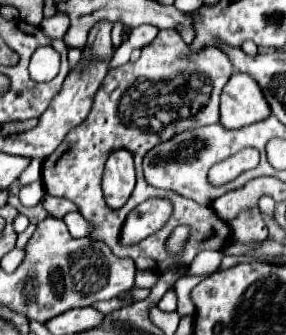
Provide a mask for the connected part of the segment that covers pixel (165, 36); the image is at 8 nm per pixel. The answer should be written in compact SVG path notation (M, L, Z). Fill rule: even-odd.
M172 29L159 30L157 38L141 50L141 56L137 62L129 62L119 70L113 70L103 80L101 88L95 94L93 110L89 118L71 130L71 134L65 136L63 144L43 162L43 186L45 192L51 196L63 196L79 206L79 212L83 218L93 226L93 232L89 234L91 240L107 244L115 256L119 258L131 258L137 266L137 270L149 270L149 272L167 272L177 270L185 264L191 264L191 260L201 250L223 250L231 242L231 228L227 222L223 222L213 210L207 206L199 206L189 198L183 198L181 194L173 190L153 188L145 182L143 176L143 156L147 150L157 146L161 140L169 140L177 132L183 132L185 128L205 126L219 122L219 96L229 78L233 76L233 66L227 54L223 54L217 48L205 48L201 56L189 58L189 46L183 42L179 32ZM125 148L133 154L135 166L137 166L137 186L127 200L127 204L119 210L113 210L105 204L105 196L101 192L101 176L103 166L111 152ZM151 196L165 196L171 198L175 212L165 228L151 234L149 238L141 240L141 244L133 248L121 248L117 244L117 230L121 230L121 224L125 216L143 200ZM179 224L189 224L193 228L193 240L189 240L189 248L183 252L183 256L175 258L165 252L165 240L173 232L173 228Z

